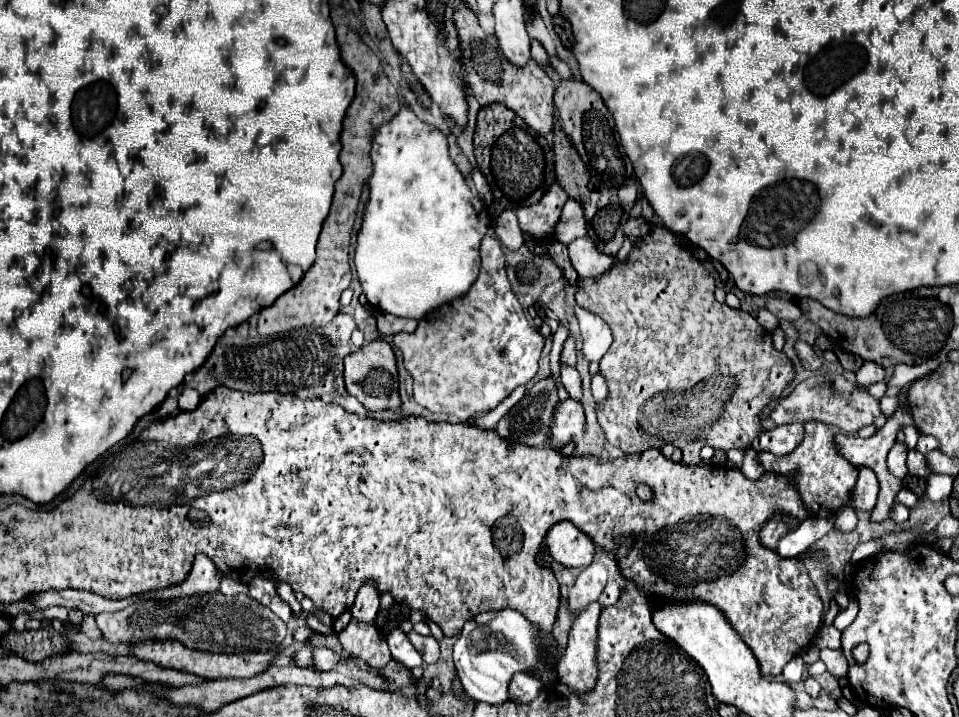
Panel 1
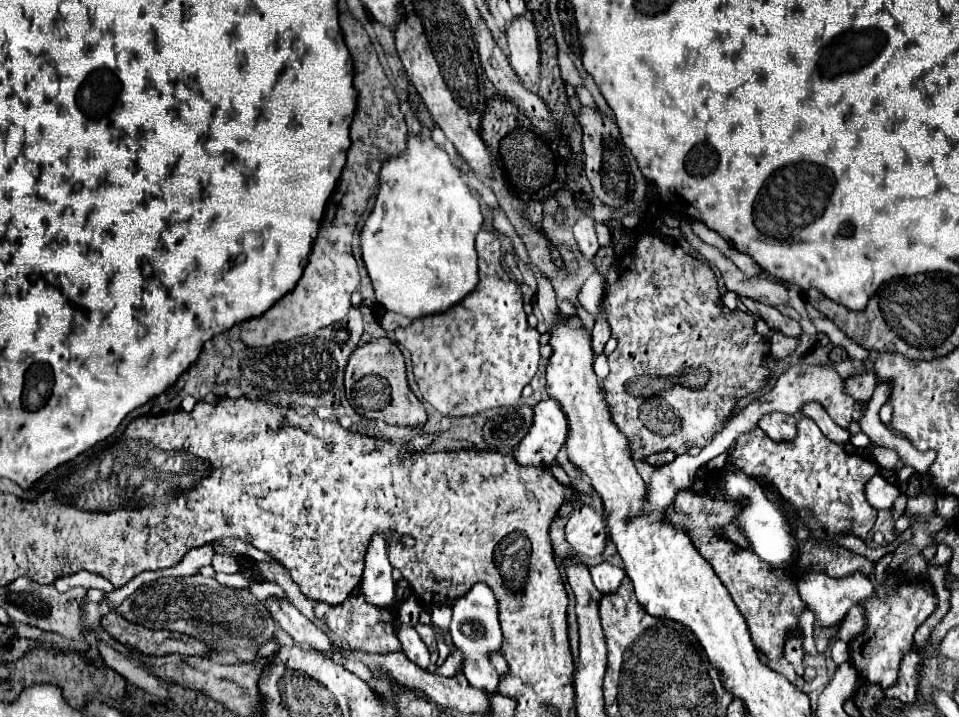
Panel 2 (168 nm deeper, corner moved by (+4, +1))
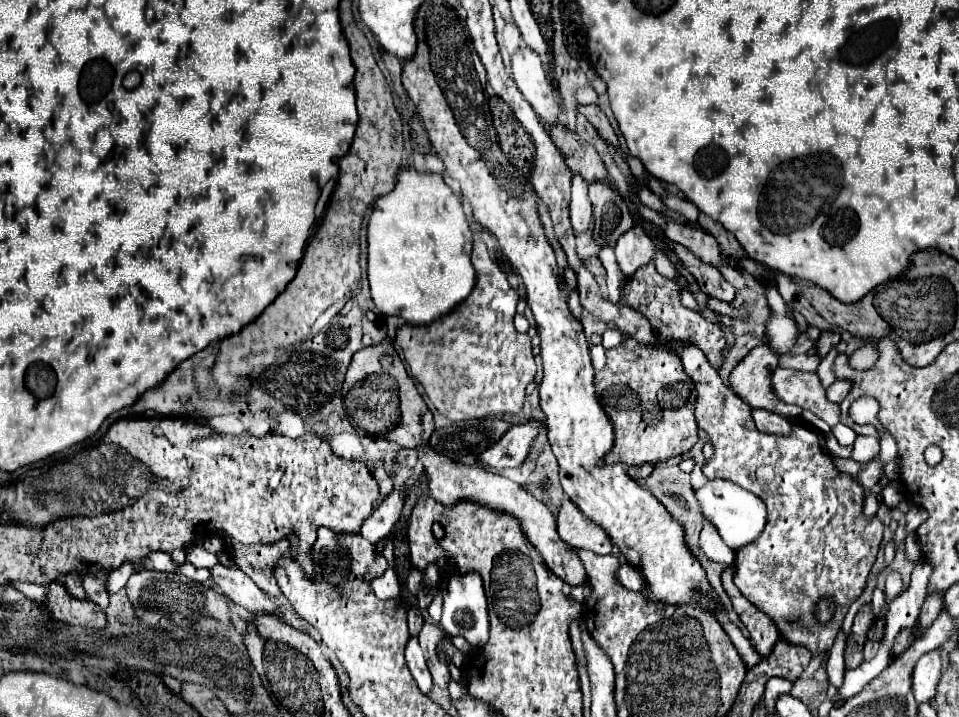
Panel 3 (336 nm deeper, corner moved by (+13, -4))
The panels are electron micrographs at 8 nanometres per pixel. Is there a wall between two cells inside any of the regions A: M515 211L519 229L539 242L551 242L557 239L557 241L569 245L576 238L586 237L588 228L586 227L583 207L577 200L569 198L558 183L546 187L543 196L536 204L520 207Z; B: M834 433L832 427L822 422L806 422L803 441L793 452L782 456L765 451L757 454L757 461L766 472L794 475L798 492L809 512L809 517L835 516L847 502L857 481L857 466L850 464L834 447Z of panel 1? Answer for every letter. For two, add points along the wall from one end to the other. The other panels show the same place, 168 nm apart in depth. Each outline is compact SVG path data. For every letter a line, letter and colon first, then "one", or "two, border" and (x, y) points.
A: two, border (569, 198), (564, 202), (554, 227), (556, 238)
B: one

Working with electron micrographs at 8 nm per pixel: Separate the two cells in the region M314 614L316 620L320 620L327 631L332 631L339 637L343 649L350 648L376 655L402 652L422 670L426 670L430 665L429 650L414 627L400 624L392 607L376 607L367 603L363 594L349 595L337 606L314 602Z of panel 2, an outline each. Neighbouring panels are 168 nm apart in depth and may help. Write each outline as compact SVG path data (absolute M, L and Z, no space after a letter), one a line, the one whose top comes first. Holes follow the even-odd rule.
M363 594L349 595L337 606L325 602L314 602L316 620L320 620L327 631L332 631L339 637L343 649L361 650L376 655L387 655L402 652L398 642L396 627L398 617L395 609L390 606L376 607L366 602Z
M400 623L396 631L398 642L402 645L402 653L405 653L410 661L416 663L422 670L426 670L430 665L430 654L421 636L414 627Z

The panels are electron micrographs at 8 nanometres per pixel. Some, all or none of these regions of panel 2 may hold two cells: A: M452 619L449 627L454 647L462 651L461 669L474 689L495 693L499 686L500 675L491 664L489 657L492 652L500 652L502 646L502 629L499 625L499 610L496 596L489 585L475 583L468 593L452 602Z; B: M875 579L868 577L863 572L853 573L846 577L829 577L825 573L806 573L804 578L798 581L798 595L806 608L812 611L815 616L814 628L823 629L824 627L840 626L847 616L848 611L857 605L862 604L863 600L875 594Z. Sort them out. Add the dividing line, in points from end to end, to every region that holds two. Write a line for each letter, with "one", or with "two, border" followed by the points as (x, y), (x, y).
A: one
B: one

